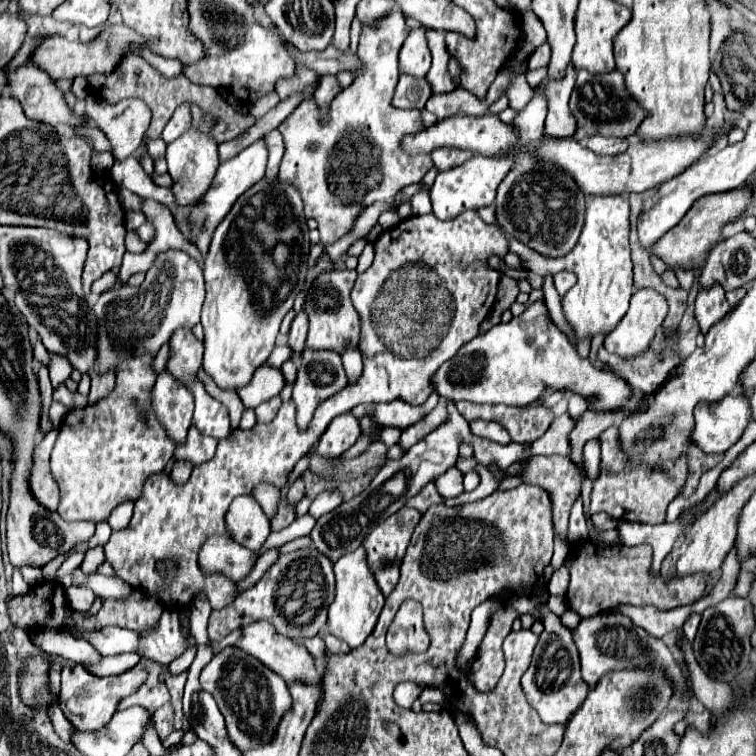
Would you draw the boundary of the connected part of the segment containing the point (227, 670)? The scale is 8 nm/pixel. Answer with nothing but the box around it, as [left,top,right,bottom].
[201,647,291,753]

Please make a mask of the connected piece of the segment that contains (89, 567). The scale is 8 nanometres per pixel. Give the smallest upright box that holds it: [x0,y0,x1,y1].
[81,547,97,575]

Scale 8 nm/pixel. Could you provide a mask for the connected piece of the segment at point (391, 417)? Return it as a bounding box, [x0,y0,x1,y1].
[375,393,439,429]

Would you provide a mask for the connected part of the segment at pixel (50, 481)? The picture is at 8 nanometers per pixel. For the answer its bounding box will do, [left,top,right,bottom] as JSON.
[29,427,59,511]

